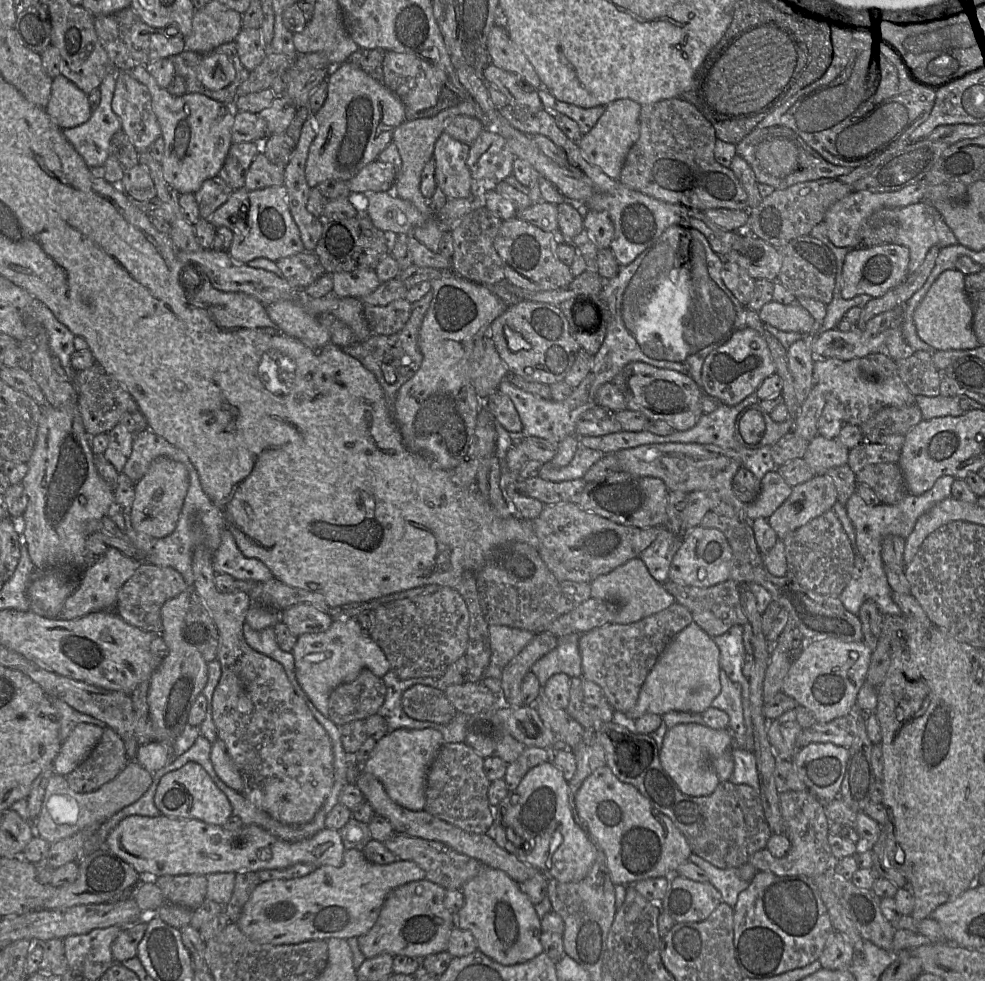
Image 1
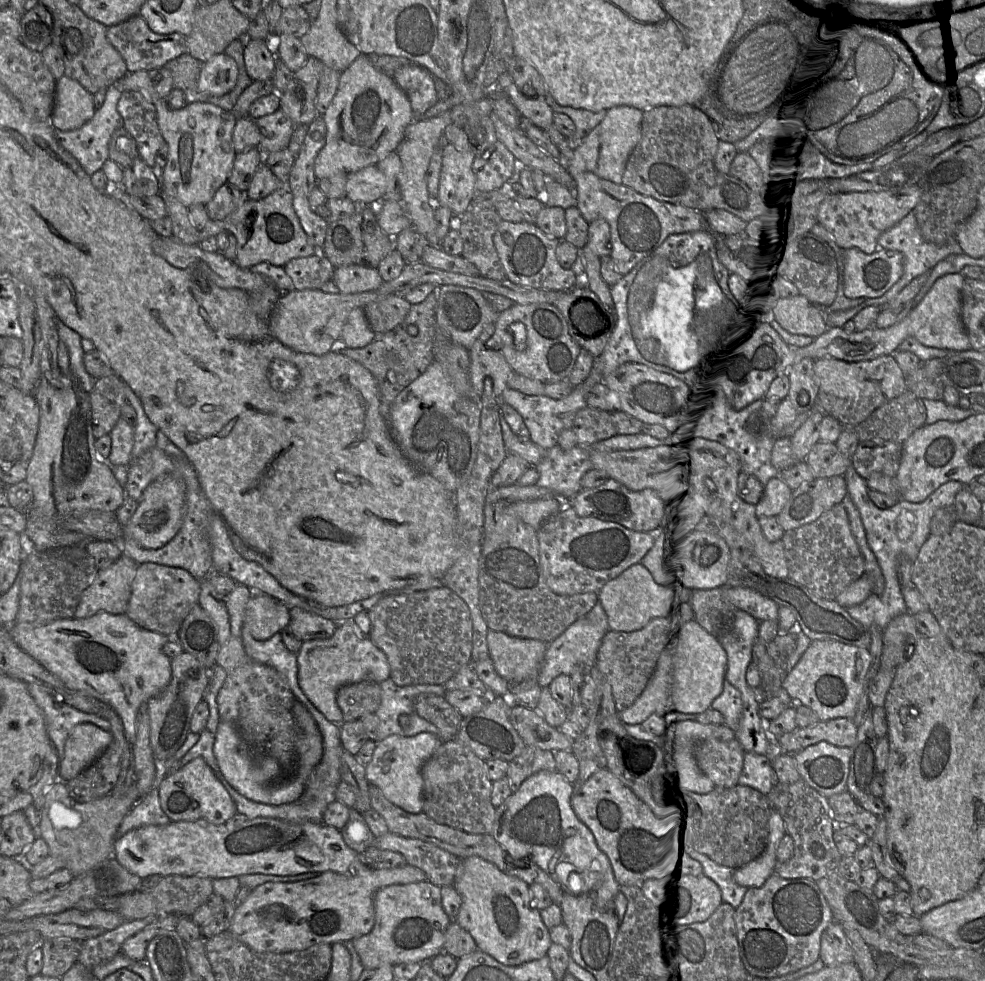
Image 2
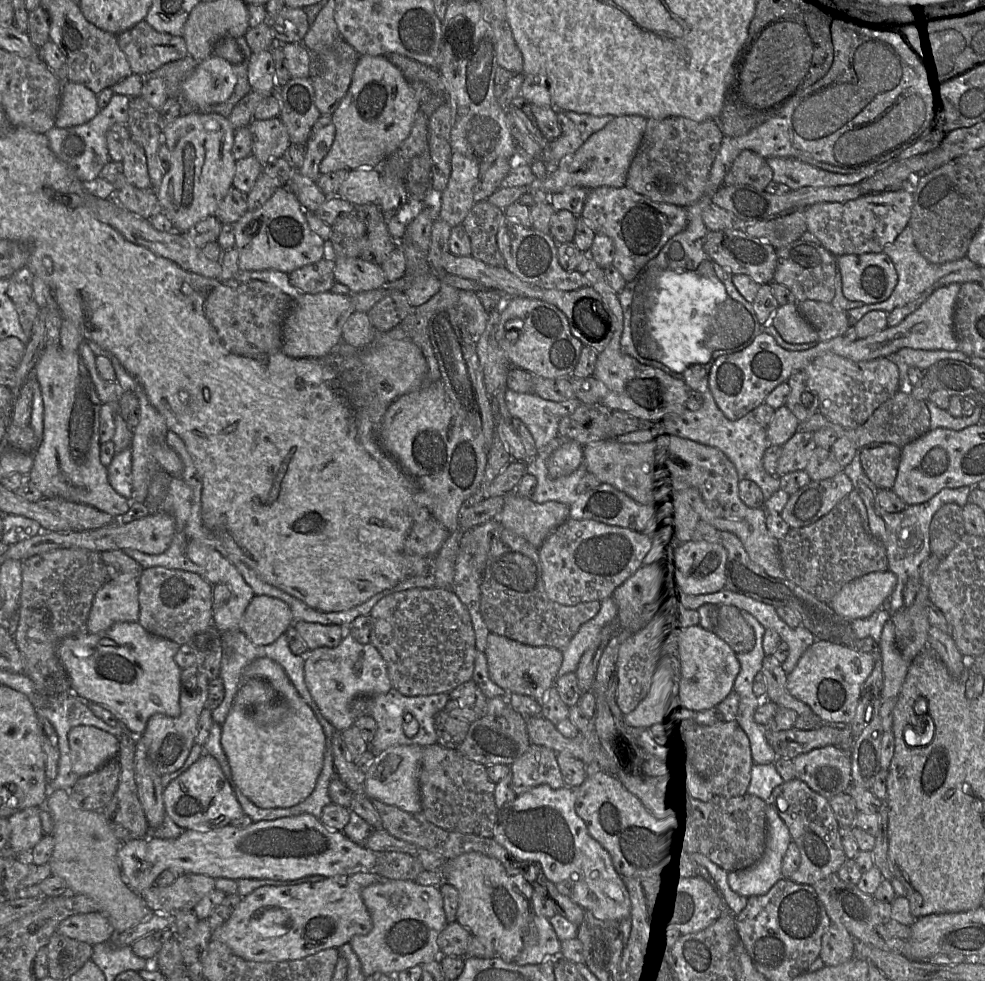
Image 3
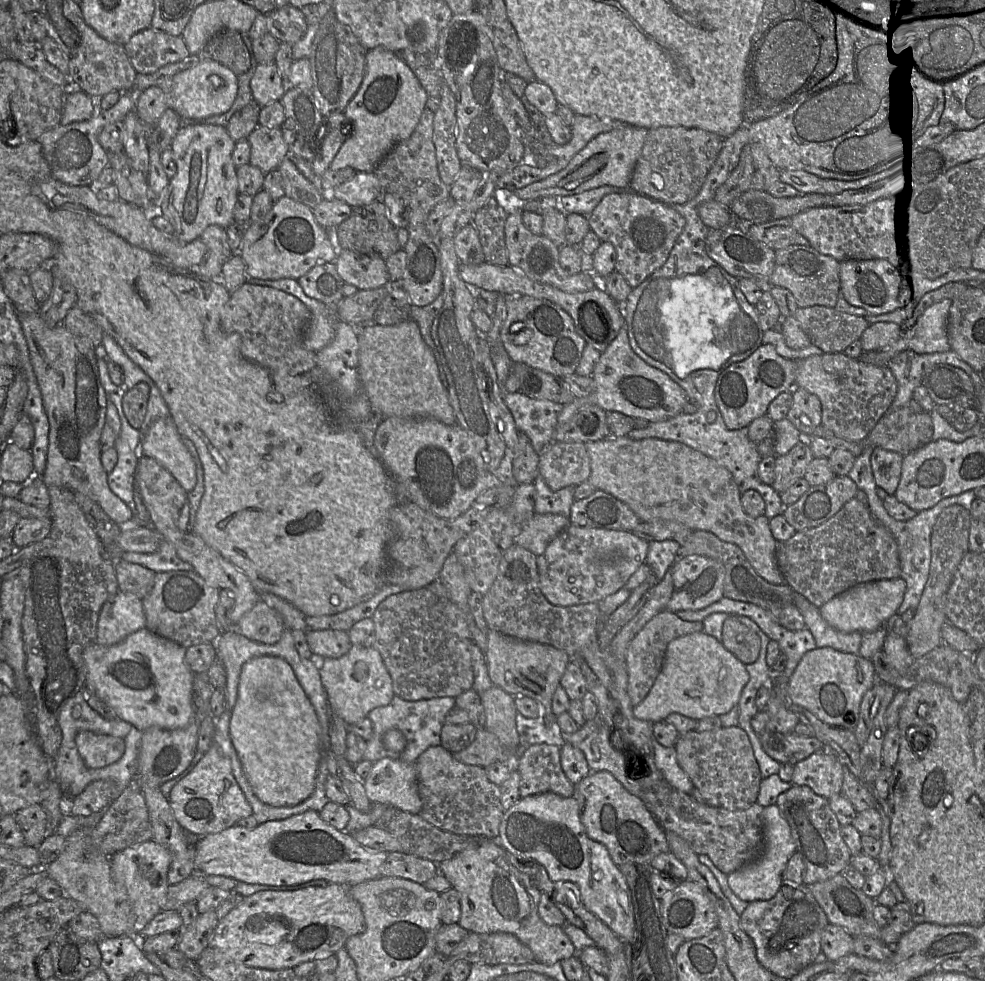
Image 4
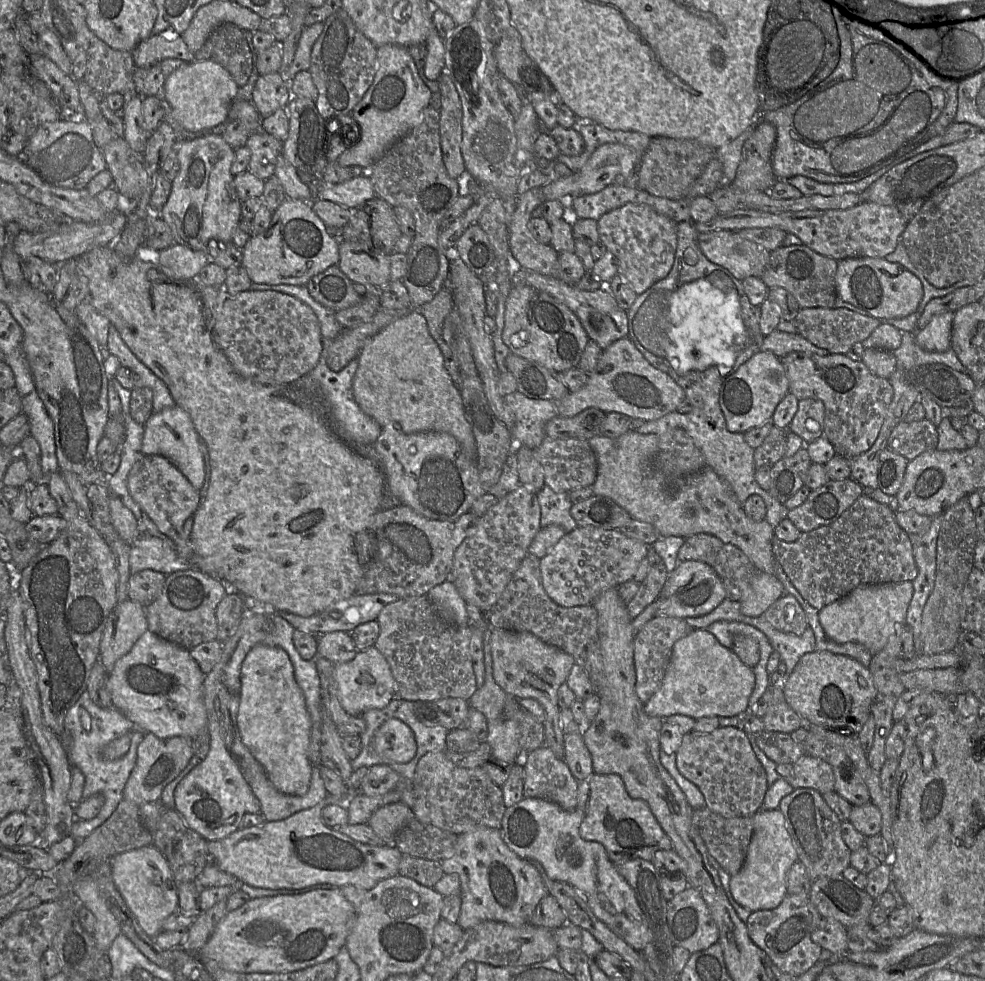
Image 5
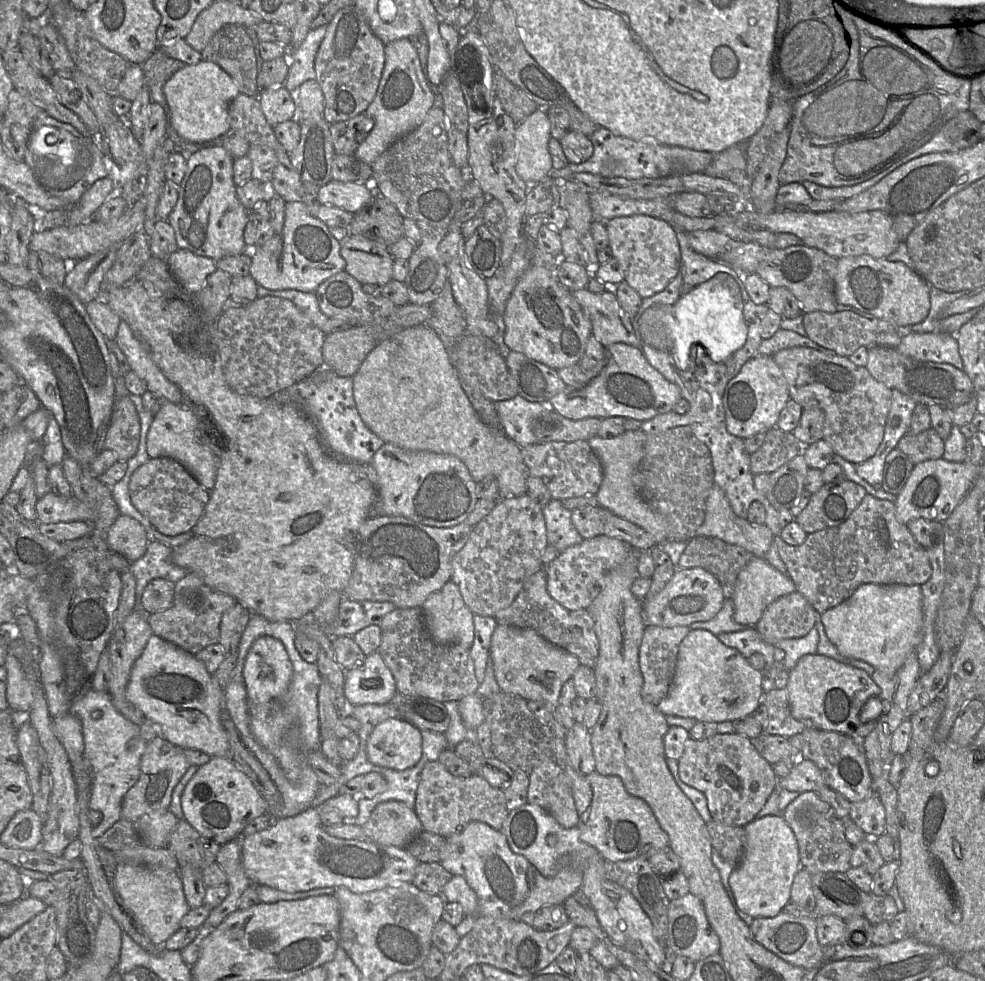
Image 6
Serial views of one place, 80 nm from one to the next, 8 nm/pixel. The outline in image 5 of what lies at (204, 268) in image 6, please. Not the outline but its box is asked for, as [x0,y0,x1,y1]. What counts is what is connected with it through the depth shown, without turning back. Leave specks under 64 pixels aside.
[154,243,208,280]

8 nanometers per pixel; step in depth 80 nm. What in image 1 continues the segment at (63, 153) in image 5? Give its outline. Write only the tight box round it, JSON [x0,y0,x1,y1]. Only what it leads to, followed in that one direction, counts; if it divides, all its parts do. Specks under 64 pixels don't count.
[63,72,121,168]

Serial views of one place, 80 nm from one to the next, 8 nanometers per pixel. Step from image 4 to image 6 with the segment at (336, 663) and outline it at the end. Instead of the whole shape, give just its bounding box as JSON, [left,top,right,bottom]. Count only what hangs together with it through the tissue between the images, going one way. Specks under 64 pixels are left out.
[345,653,397,704]

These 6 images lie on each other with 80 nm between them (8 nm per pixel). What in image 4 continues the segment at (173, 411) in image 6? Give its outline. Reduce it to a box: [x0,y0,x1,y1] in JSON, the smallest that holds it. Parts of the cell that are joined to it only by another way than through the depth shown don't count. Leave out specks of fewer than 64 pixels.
[142,416,196,492]

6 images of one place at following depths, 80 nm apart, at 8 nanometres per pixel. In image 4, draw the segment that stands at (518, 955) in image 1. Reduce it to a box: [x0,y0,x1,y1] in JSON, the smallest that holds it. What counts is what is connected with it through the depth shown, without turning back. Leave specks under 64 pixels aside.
[438,838,576,964]

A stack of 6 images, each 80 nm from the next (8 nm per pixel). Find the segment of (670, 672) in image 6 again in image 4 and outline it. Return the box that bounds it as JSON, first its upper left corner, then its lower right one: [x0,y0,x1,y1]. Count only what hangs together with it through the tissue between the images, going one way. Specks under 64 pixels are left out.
[625,610,703,706]

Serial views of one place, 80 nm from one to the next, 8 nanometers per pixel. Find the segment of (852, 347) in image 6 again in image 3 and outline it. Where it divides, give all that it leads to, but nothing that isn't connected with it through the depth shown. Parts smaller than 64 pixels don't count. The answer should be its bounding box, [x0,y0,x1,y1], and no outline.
[798,300,853,341]

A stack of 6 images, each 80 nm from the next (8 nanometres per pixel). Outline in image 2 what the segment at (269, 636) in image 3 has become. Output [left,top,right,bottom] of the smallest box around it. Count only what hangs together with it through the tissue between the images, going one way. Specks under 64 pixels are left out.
[243,593,289,641]

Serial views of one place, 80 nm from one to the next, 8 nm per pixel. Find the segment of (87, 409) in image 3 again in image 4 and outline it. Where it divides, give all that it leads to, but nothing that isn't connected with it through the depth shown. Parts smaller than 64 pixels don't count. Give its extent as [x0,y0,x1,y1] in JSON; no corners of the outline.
[18,312,133,526]

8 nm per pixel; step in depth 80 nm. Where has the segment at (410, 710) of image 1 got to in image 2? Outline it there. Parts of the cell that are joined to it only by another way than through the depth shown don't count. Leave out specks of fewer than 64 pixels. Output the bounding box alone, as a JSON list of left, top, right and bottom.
[414,694,463,739]

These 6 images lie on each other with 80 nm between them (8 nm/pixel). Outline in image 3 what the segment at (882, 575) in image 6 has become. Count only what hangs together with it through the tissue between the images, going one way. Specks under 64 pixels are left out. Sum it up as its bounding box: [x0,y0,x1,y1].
[779,497,888,603]

